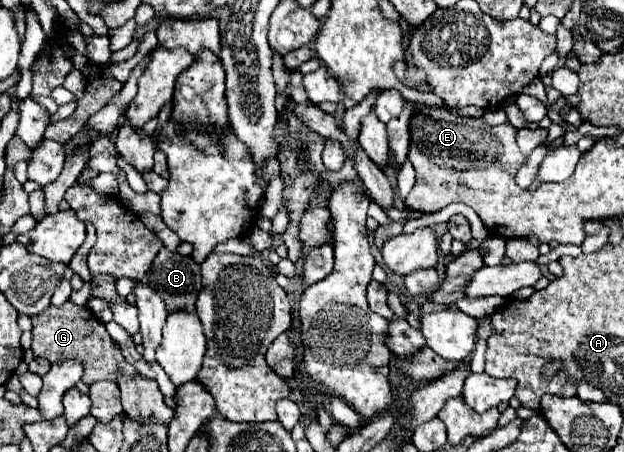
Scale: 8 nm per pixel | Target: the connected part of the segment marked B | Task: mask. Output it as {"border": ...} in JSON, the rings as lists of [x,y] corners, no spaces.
{"border":[[[161,248],[149,270],[149,280],[165,300],[169,312],[177,308],[195,310],[197,292],[201,290],[201,270],[193,258]]]}

